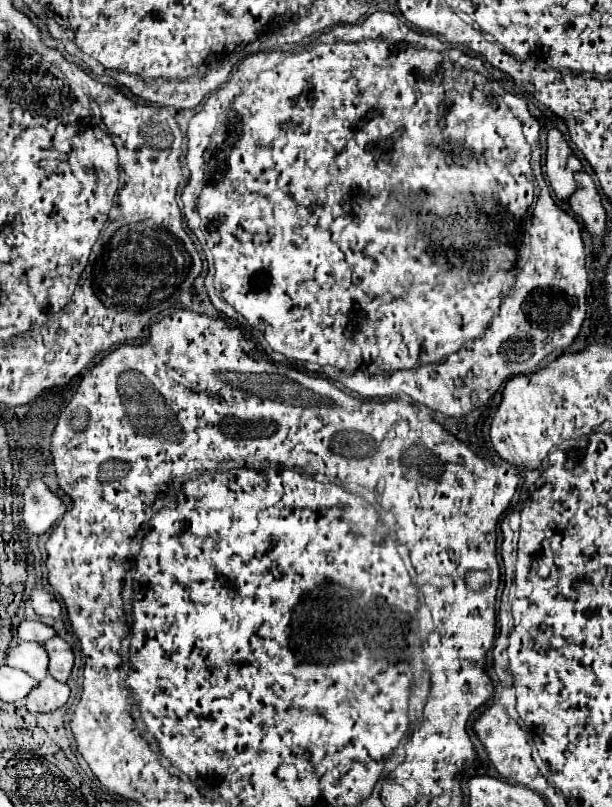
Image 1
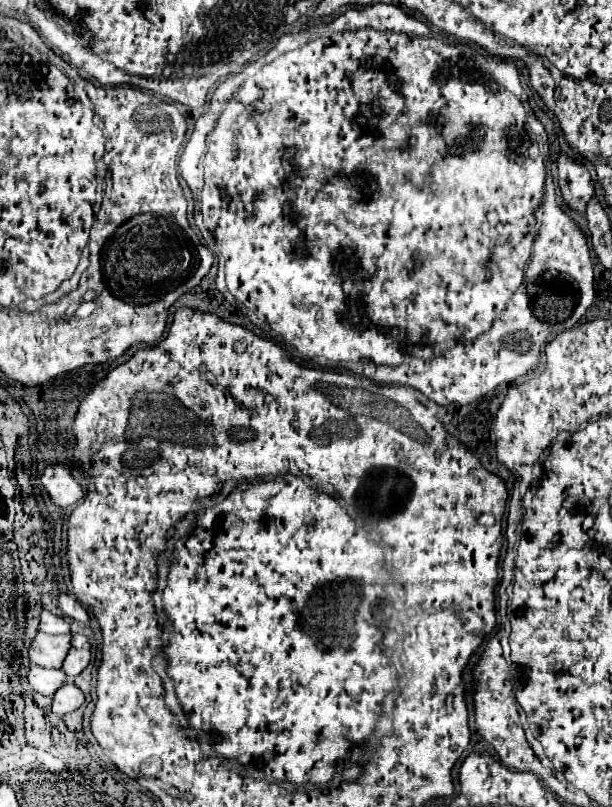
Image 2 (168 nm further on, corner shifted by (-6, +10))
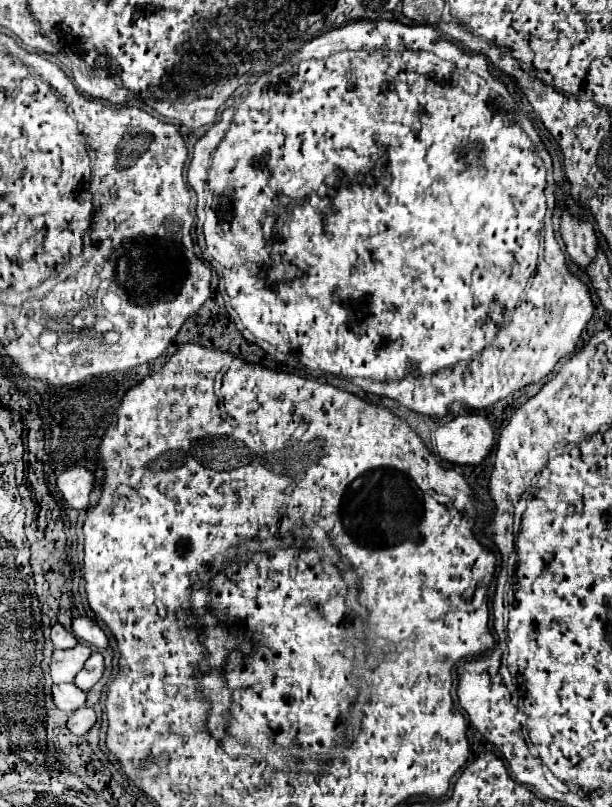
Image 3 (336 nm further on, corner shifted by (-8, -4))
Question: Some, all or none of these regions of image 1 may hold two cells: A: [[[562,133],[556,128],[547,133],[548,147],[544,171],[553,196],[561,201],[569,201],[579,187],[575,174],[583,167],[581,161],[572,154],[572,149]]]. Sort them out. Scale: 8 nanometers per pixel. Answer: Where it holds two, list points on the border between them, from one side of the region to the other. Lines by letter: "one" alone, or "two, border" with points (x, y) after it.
A: one

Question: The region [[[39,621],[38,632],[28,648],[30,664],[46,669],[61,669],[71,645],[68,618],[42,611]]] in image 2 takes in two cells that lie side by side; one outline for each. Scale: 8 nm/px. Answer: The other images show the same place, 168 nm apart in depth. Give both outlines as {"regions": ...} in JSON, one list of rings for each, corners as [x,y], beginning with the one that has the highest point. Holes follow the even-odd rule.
{"regions":[[[[42,611],[39,616],[40,624],[38,625],[38,631],[52,634],[61,635],[70,633],[70,623],[68,618],[62,616],[56,616],[50,611]]],[[[38,631],[28,648],[31,665],[61,669],[71,645],[71,634],[52,635]]]]}

